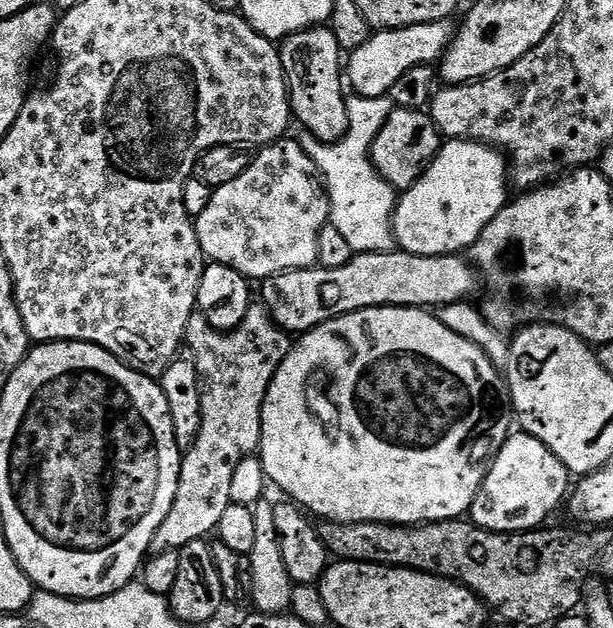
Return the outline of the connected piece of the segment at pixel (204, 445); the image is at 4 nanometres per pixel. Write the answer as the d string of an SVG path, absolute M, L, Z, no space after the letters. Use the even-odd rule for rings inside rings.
M257 309L256 350L247 329L225 332L214 328L202 313L194 313L184 329L186 349L194 356L198 368L198 392L202 400L202 424L192 447L180 460L178 492L166 520L154 532L149 555L181 550L199 538L207 539L215 531L222 512L233 505L230 480L234 468L260 449L262 408L266 392L294 342L288 331L281 330L267 309Z

